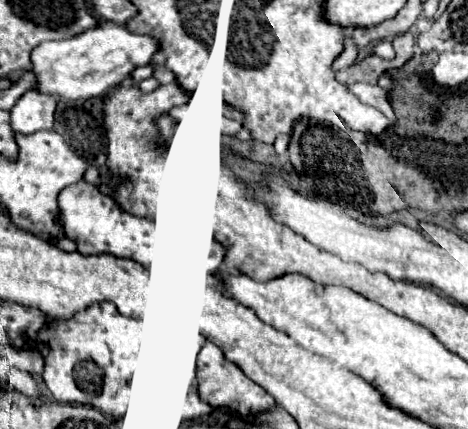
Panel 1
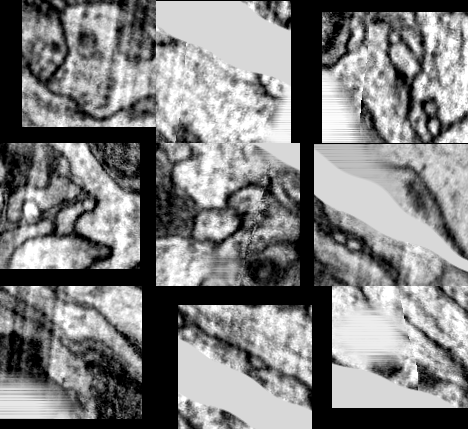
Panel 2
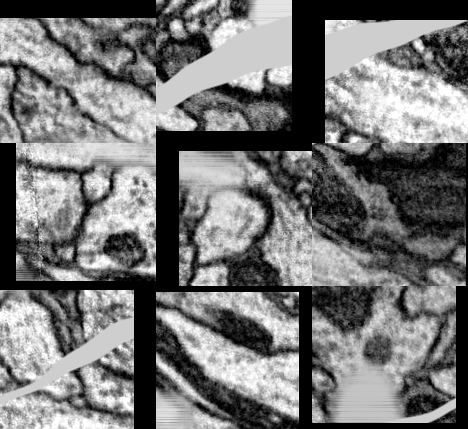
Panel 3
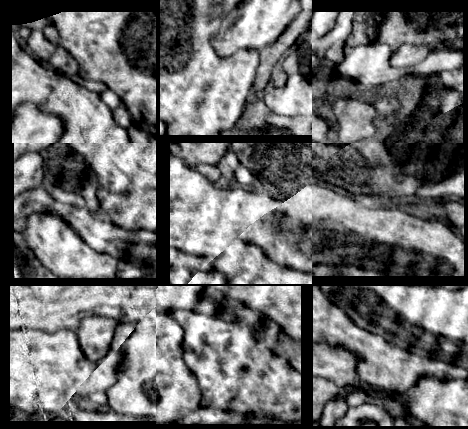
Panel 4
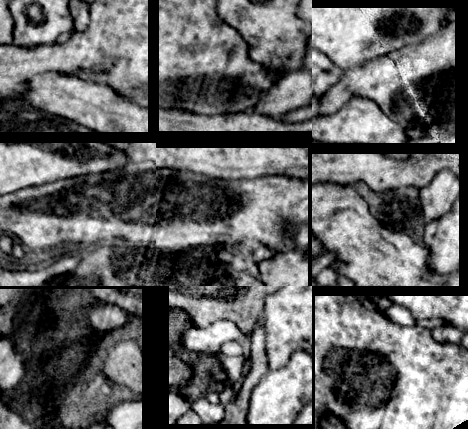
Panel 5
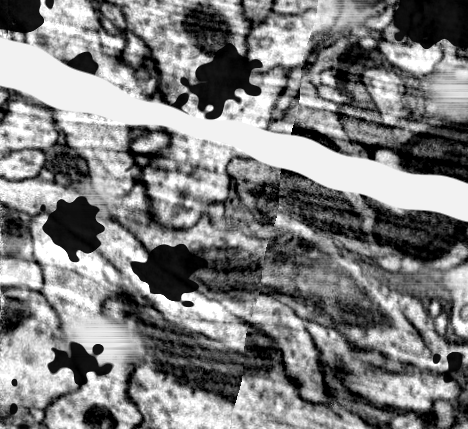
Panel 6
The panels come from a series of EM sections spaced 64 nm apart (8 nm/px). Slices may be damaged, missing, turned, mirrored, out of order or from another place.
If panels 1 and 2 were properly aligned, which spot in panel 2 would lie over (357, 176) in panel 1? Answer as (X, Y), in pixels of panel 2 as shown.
(103, 407)

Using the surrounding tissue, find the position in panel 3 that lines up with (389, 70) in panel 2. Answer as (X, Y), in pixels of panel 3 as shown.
(333, 363)

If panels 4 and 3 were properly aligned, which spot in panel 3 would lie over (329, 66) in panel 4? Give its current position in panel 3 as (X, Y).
(190, 40)

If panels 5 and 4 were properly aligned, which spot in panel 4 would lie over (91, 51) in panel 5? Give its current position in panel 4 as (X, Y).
(327, 387)

